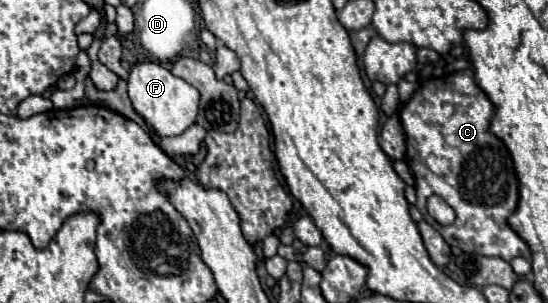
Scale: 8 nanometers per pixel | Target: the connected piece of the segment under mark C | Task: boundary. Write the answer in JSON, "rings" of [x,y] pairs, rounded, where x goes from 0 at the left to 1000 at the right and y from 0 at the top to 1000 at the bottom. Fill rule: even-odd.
{"rings":[[[863,231],[786,257],[761,290],[728,370],[728,396],[743,449],[739,535],[757,581],[757,680],[819,812],[838,812],[845,832],[911,845],[918,858],[932,858],[940,845],[965,858],[969,832],[962,799],[932,759],[925,733],[947,673],[947,594],[925,482],[892,429],[900,376],[903,350],[867,277]],[[783,508],[816,521],[823,535],[819,574],[790,574],[776,541]],[[790,640],[805,647],[830,693],[834,719],[823,746],[805,746],[779,706],[776,667]]]}

